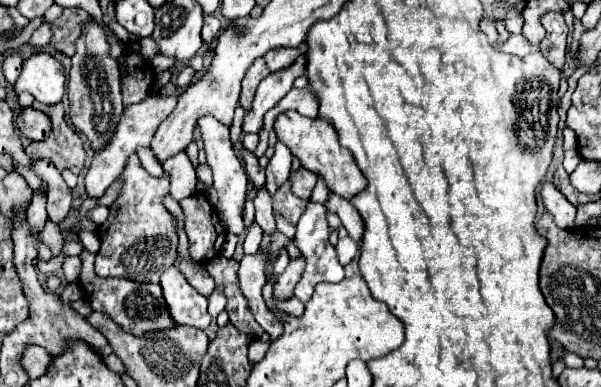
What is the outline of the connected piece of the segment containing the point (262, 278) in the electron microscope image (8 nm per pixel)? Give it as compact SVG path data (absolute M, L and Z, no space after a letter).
M260 247L258 253L244 255L240 261L240 289L248 299L248 307L254 319L260 323L260 327L266 333L270 333L272 339L276 339L282 333L282 327L272 315L272 311L268 311L266 301L262 297L262 289L268 281L268 267L274 261L276 257L268 247Z

